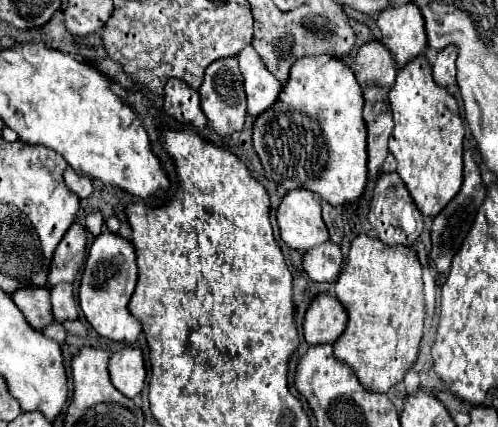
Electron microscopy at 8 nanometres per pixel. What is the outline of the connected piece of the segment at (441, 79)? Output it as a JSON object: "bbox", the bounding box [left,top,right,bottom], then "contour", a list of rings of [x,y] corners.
{"bbox":[432,45,458,87],"contour":[[[446,45],[444,49],[438,51],[438,59],[432,67],[434,81],[438,85],[442,85],[442,87],[456,85],[456,59],[458,59],[458,47],[456,45]]]}

